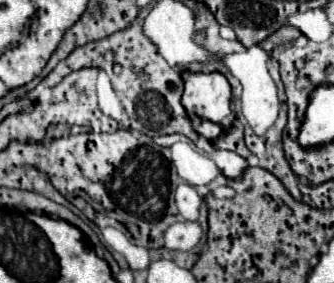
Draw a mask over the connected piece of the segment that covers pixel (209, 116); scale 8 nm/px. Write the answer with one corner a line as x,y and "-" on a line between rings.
187,73
181,103
189,115
221,123
231,115
231,85
221,73

